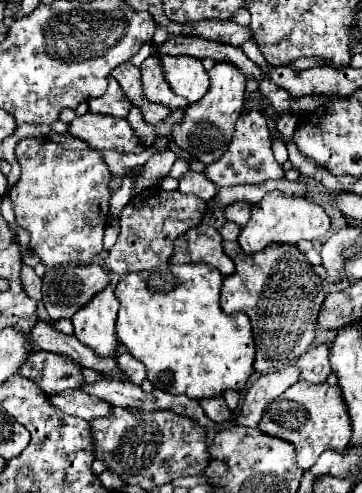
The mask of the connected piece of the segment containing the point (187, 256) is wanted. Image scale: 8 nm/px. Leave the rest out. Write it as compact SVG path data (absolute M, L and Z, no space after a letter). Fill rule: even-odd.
M206 223L192 227L180 235L180 239L176 239L170 263L208 263L216 267L224 277L234 273L234 263L222 249L220 233Z

